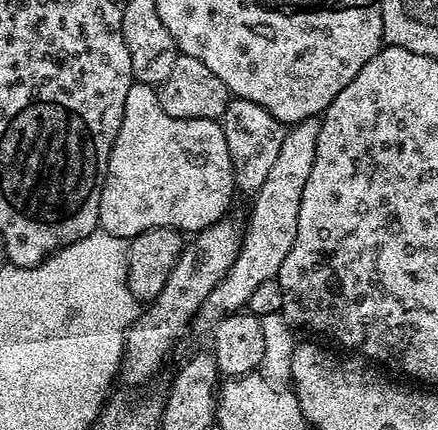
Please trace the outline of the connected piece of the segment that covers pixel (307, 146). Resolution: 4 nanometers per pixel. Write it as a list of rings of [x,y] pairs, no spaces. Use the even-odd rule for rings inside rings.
[[[317,118],[306,119],[293,124],[287,130],[284,142],[280,147],[279,156],[272,165],[264,185],[253,198],[250,227],[243,234],[241,251],[228,273],[220,281],[216,289],[204,301],[197,313],[200,324],[217,325],[226,318],[241,312],[252,297],[252,293],[264,282],[277,278],[280,266],[292,249],[296,239],[296,226],[300,215],[300,200],[304,193],[305,182],[312,173],[312,164],[316,157],[316,141],[319,140],[320,121]]]

